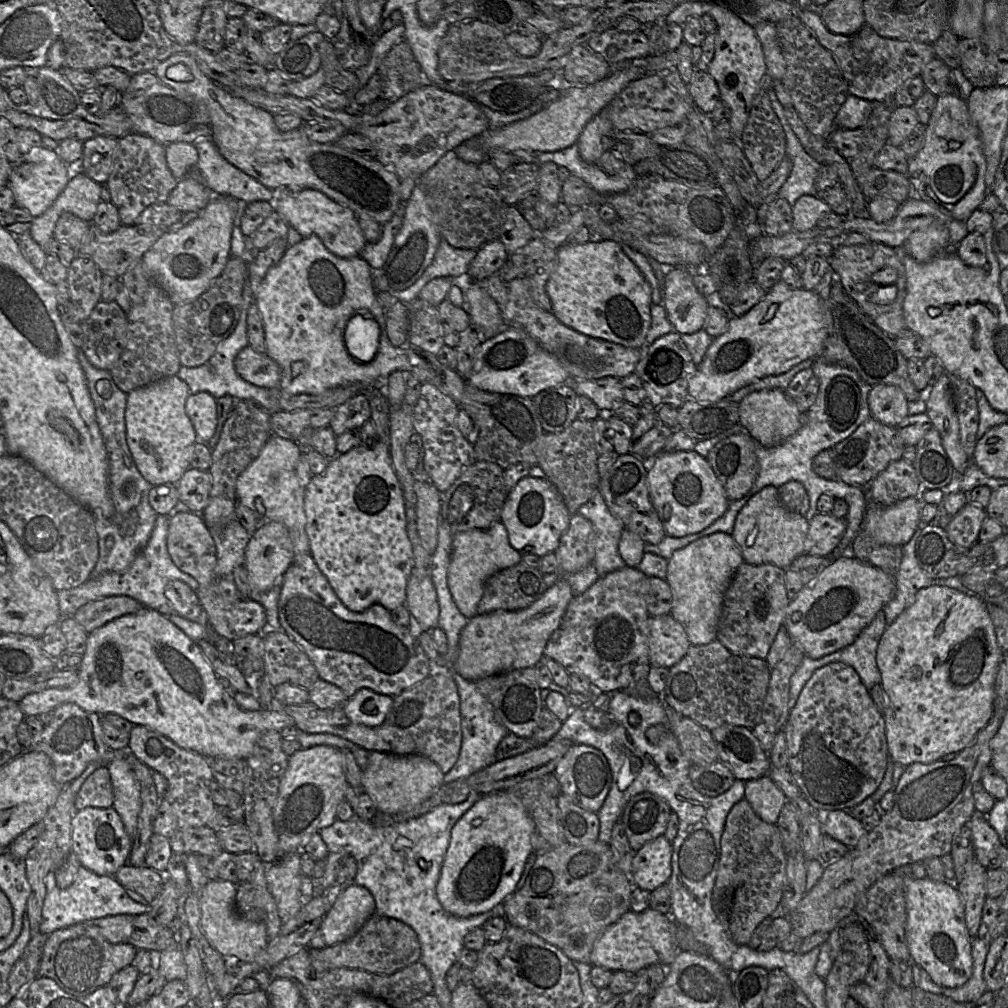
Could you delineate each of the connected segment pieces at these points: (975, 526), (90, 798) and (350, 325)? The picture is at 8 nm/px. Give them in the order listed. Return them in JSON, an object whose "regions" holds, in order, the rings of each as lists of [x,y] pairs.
{"regions":[[[[968,502],[944,529],[948,539],[958,550],[969,550],[978,541],[979,531],[987,517],[985,509]]],[[[102,766],[81,785],[74,804],[77,811],[87,807],[112,808],[113,800],[110,774],[107,766]]],[[[356,314],[346,325],[344,341],[348,353],[356,360],[369,362],[374,357],[379,340],[379,326],[369,316]]]]}

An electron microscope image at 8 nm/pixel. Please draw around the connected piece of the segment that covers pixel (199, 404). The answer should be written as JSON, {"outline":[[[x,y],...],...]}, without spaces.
{"outline":[[[207,392],[191,394],[185,405],[196,435],[208,442],[217,427],[217,399]]]}

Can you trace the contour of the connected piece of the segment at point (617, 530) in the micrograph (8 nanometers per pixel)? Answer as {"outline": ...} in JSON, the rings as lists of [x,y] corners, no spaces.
{"outline":[[[599,490],[579,508],[578,514],[587,518],[595,530],[596,547],[592,564],[595,566],[598,576],[603,577],[625,567],[626,563],[618,550],[625,526],[610,512]]]}

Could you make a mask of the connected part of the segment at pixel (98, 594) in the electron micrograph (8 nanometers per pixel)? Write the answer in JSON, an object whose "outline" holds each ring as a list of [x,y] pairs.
{"outline":[[[158,515],[155,526],[147,545],[136,556],[132,564],[122,572],[107,572],[96,578],[89,578],[77,588],[57,591],[61,617],[73,617],[85,604],[111,596],[128,596],[143,605],[167,616],[172,623],[180,628],[191,639],[198,642],[210,639],[210,627],[206,623],[192,622],[177,615],[171,602],[165,596],[165,589],[171,580],[180,580],[194,591],[198,588],[197,581],[182,572],[172,561],[167,549],[167,536],[170,524],[169,515]]]}

